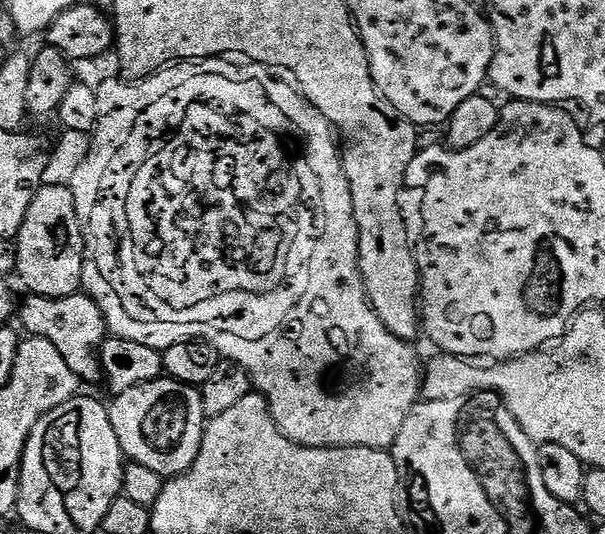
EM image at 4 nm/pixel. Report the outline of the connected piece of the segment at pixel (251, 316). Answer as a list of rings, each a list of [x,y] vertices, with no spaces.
[[[224,57],[207,58],[204,60],[185,60],[180,64],[170,64],[150,74],[148,78],[143,78],[139,82],[128,80],[116,80],[117,82],[105,82],[102,86],[96,87],[97,99],[99,100],[99,117],[97,126],[93,129],[87,160],[79,164],[79,169],[75,172],[75,180],[71,183],[74,196],[74,204],[77,209],[78,220],[84,227],[85,235],[85,268],[82,272],[82,283],[84,293],[96,300],[99,308],[105,317],[105,324],[110,335],[127,340],[135,340],[135,344],[147,344],[147,348],[155,348],[164,352],[171,348],[171,344],[186,340],[201,340],[206,337],[205,330],[210,330],[213,335],[208,335],[207,340],[222,354],[226,359],[240,359],[240,354],[245,354],[249,350],[249,334],[257,341],[257,346],[262,350],[261,358],[261,386],[259,393],[269,399],[269,411],[275,420],[275,424],[295,444],[300,446],[310,446],[311,448],[375,448],[376,450],[389,450],[395,444],[399,436],[399,428],[403,428],[403,420],[417,405],[421,392],[421,380],[423,377],[422,359],[417,359],[417,354],[412,350],[408,341],[399,339],[385,327],[383,320],[373,311],[373,306],[369,302],[369,297],[363,284],[361,275],[361,257],[359,256],[359,240],[357,239],[357,221],[353,215],[353,201],[351,200],[351,188],[345,175],[345,169],[341,163],[341,152],[338,139],[335,137],[334,127],[329,125],[329,121],[318,112],[314,106],[309,105],[309,101],[301,95],[296,85],[284,82],[281,78],[272,78],[272,73],[258,68],[253,64],[241,64],[236,66],[236,61],[226,60]]]

